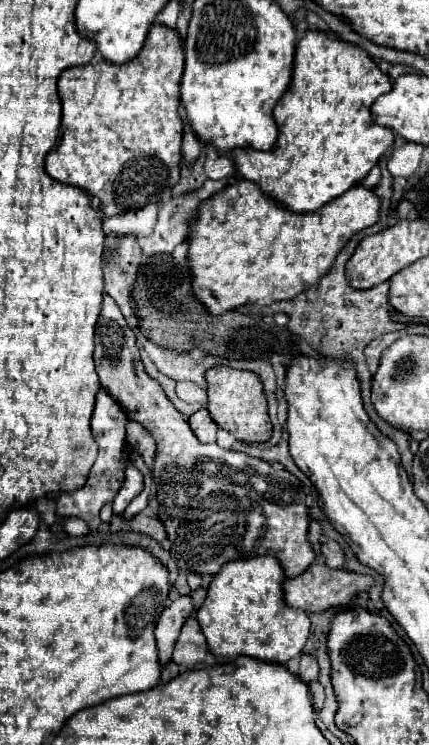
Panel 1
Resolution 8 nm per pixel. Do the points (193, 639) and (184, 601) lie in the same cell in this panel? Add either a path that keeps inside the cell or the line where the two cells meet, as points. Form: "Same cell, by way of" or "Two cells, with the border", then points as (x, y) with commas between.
Two cells, with the border (171, 660), (179, 632), (182, 630), (186, 619), (189, 619), (191, 616)

